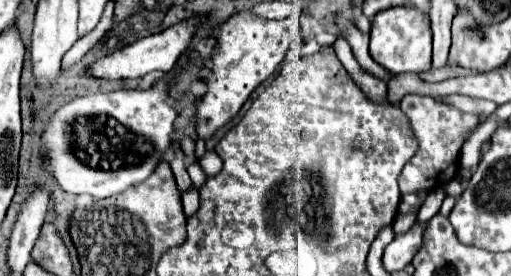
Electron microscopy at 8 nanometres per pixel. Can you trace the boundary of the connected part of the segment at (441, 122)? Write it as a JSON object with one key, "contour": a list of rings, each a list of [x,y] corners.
{"contour":[[[408,93],[404,95],[400,109],[408,115],[414,135],[420,141],[418,153],[404,165],[400,177],[398,177],[398,187],[400,193],[420,193],[420,191],[432,191],[438,187],[448,185],[456,175],[458,175],[458,153],[468,137],[470,131],[474,131],[480,123],[478,115],[474,113],[464,113],[456,109],[450,103],[444,103],[440,97],[428,97],[428,95],[416,95]]]}

